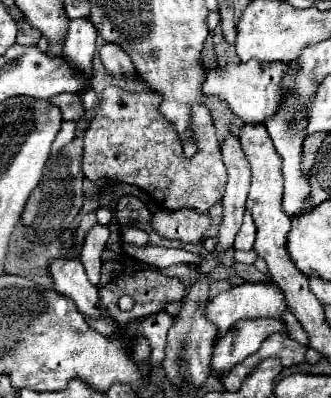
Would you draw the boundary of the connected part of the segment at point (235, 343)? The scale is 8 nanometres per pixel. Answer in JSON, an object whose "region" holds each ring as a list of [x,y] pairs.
{"region":[[[280,319],[238,321],[234,327],[228,329],[228,333],[224,337],[218,337],[214,341],[212,373],[216,373],[216,377],[230,373],[232,367],[236,367],[248,355],[254,355],[260,349],[262,339],[266,339],[278,331],[288,333],[286,323],[282,323]]]}

